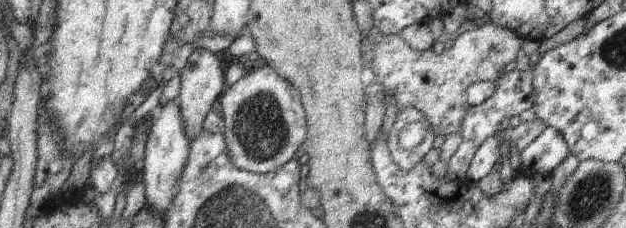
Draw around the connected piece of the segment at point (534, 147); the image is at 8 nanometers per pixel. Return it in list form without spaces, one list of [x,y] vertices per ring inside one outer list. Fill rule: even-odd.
[[[546,126],[532,143],[520,151],[520,174],[523,177],[548,176],[569,155],[563,138]]]

